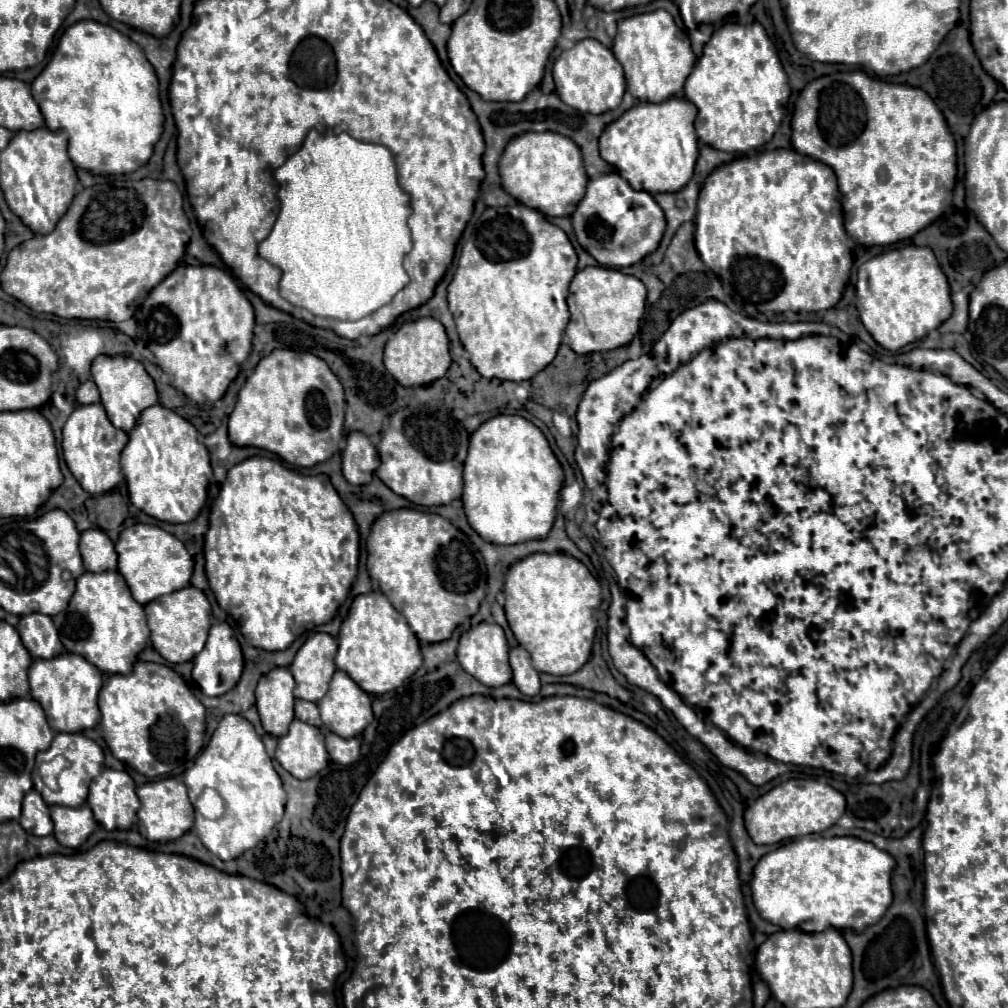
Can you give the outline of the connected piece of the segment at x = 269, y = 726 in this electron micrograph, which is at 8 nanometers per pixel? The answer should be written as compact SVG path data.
M274 668L264 674L256 688L256 708L268 734L280 738L294 720L294 678L288 668Z

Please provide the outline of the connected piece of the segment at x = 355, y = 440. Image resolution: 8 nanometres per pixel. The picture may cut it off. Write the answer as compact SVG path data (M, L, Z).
M350 432L342 454L344 478L354 486L368 484L378 466L380 466L380 456L374 444L368 440L368 436L362 432Z

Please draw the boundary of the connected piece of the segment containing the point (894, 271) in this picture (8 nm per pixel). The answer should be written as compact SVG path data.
M918 246L888 250L864 262L858 268L856 307L866 330L886 350L900 350L924 338L952 316L948 280L938 268L934 252Z

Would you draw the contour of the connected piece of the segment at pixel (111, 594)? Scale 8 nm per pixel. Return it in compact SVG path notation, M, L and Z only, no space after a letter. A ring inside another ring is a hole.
M84 572L76 580L76 592L68 608L54 616L54 624L64 648L80 654L104 674L130 674L150 636L144 608L132 598L120 572Z

